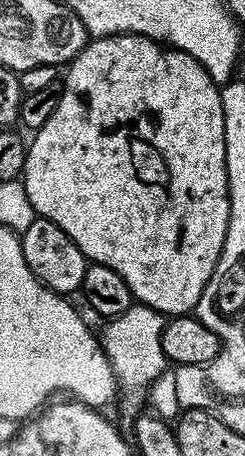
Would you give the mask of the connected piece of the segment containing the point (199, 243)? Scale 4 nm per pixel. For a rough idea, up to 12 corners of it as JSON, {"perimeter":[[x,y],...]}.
{"perimeter":[[91,38],[20,176],[139,304],[193,312],[228,233],[219,84]]}

